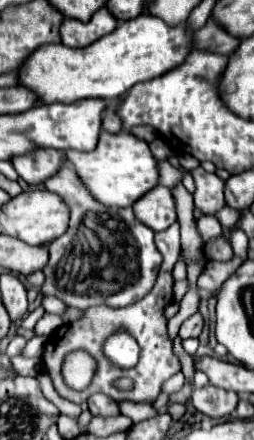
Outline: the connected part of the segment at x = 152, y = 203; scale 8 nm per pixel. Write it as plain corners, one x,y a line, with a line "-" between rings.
164,185
154,187
154,191
134,203
134,215
152,231
164,231
178,219
172,191

